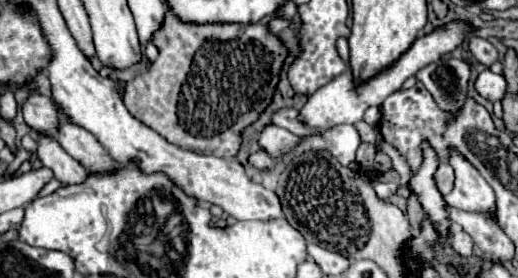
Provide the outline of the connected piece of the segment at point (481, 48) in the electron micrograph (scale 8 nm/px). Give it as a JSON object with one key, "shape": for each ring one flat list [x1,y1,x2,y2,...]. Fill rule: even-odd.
{"shape":[[471,36,469,38,469,50,483,66,491,66,497,62,497,50,489,40,483,40,479,36]]}

